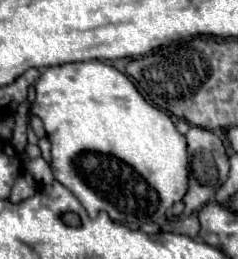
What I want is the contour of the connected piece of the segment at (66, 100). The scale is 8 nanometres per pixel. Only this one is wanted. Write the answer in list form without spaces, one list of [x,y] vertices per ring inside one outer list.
[[[88,60],[42,68],[34,90],[36,100],[30,112],[44,122],[46,136],[52,144],[52,174],[68,190],[78,194],[90,218],[104,210],[114,222],[140,226],[144,222],[162,220],[172,204],[182,200],[188,178],[186,138],[176,130],[170,116],[148,104],[136,86],[114,66]]]

